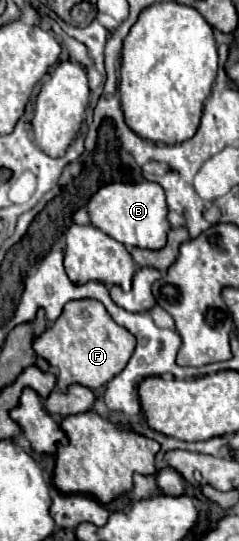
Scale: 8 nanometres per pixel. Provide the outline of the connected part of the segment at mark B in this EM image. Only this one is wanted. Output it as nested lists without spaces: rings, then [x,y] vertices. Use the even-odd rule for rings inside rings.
[[[110,183],[98,189],[88,201],[88,213],[92,225],[114,237],[116,241],[142,249],[162,249],[166,245],[166,233],[170,223],[166,219],[168,207],[164,191],[158,183]]]

